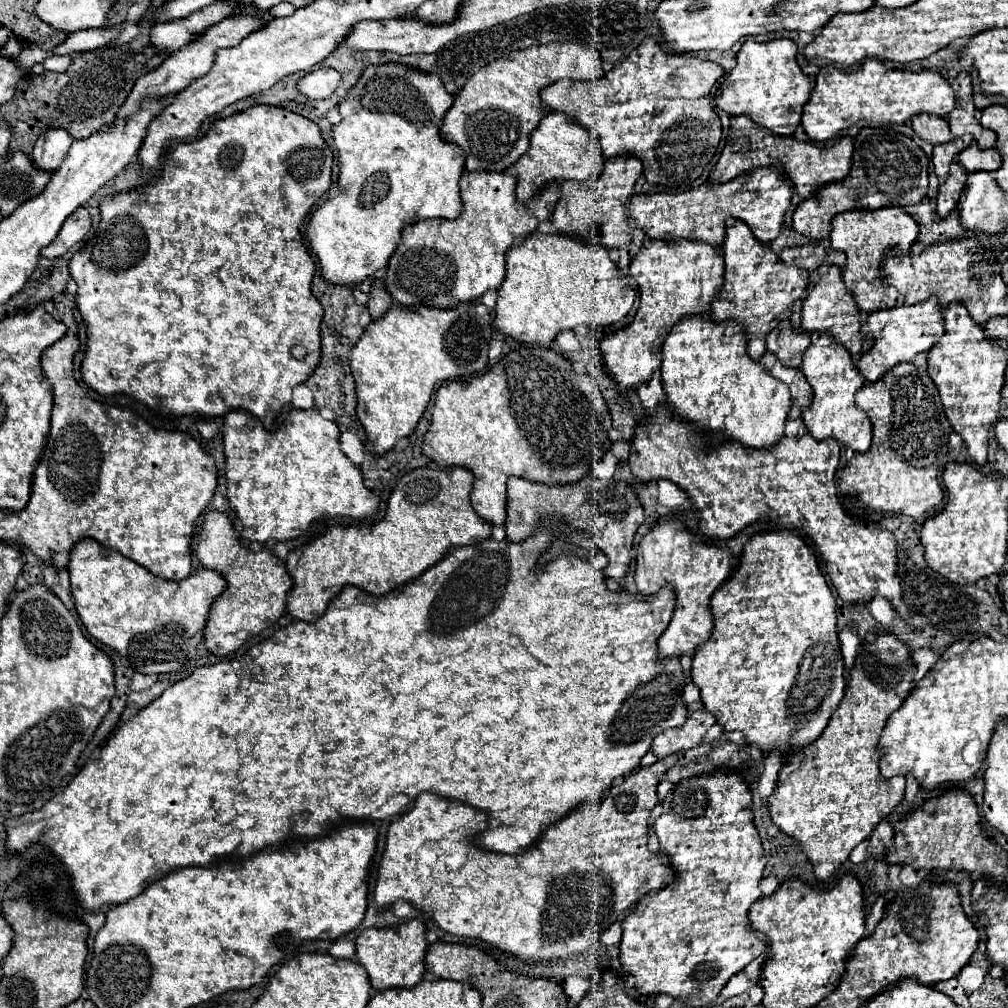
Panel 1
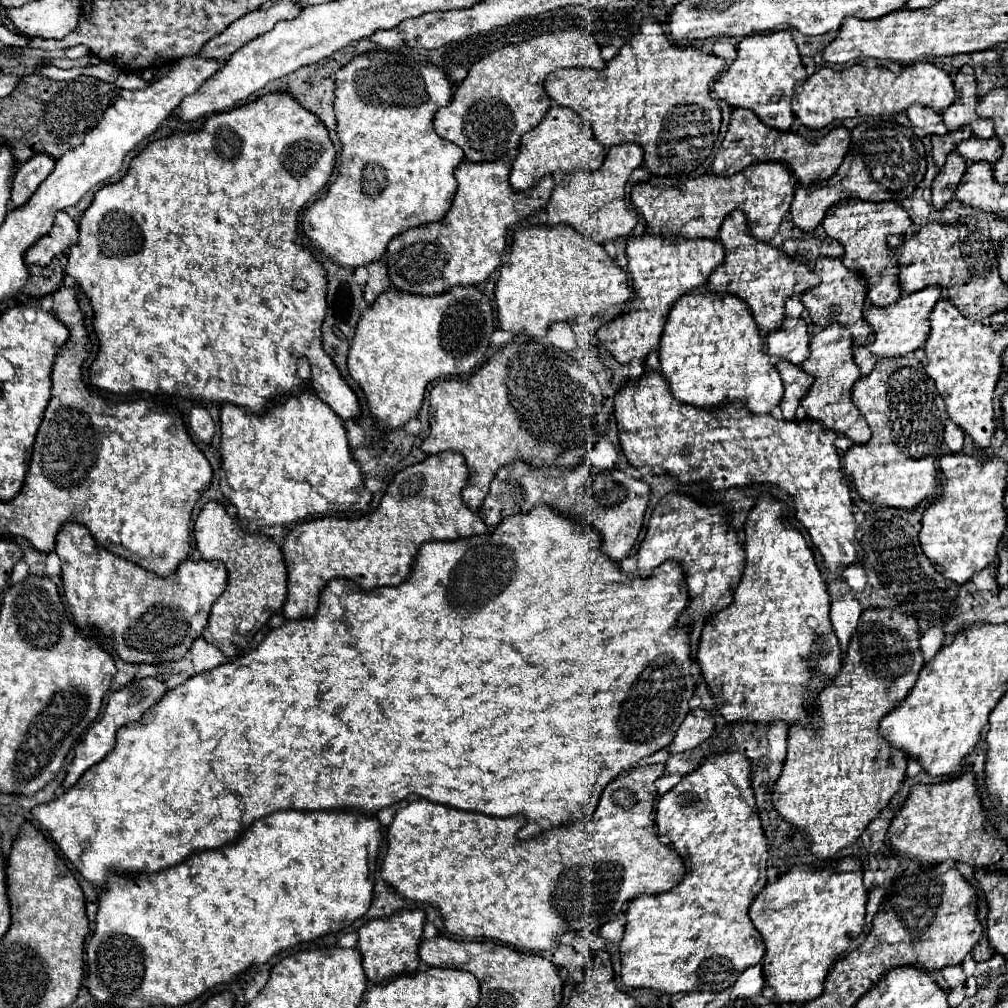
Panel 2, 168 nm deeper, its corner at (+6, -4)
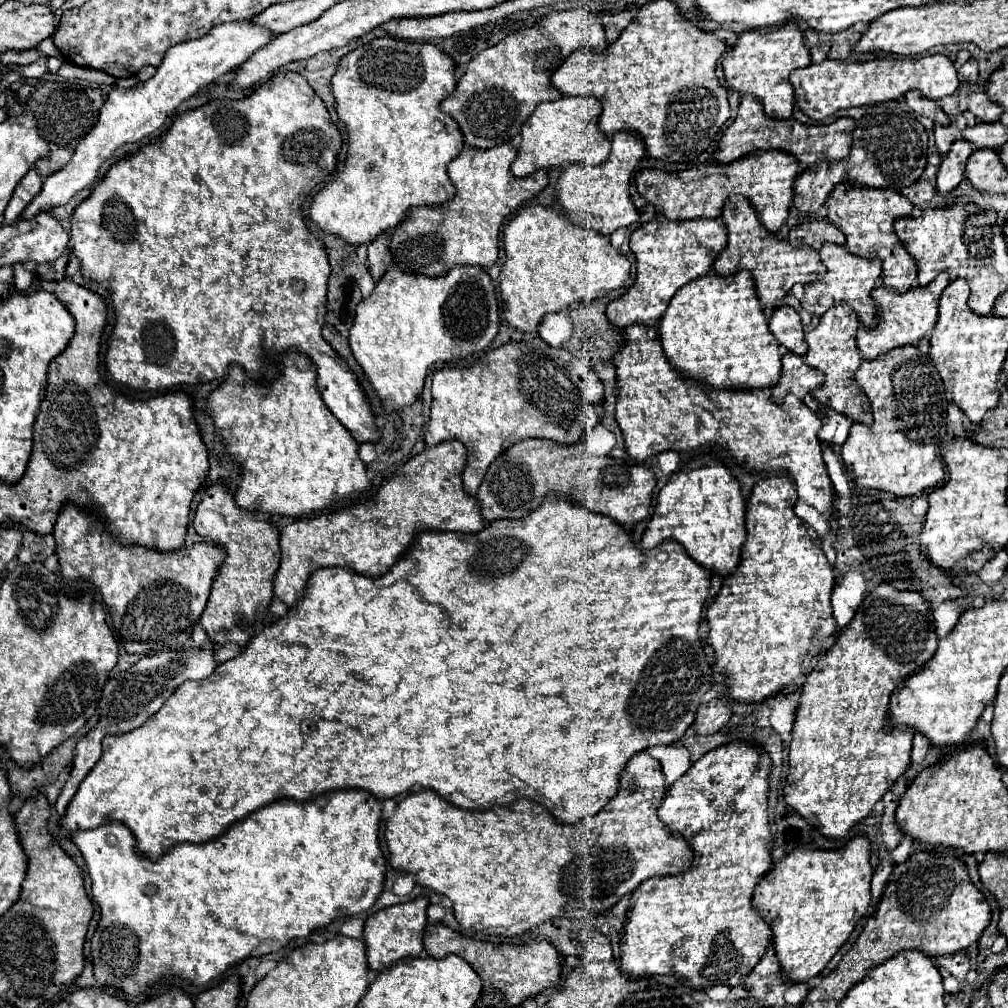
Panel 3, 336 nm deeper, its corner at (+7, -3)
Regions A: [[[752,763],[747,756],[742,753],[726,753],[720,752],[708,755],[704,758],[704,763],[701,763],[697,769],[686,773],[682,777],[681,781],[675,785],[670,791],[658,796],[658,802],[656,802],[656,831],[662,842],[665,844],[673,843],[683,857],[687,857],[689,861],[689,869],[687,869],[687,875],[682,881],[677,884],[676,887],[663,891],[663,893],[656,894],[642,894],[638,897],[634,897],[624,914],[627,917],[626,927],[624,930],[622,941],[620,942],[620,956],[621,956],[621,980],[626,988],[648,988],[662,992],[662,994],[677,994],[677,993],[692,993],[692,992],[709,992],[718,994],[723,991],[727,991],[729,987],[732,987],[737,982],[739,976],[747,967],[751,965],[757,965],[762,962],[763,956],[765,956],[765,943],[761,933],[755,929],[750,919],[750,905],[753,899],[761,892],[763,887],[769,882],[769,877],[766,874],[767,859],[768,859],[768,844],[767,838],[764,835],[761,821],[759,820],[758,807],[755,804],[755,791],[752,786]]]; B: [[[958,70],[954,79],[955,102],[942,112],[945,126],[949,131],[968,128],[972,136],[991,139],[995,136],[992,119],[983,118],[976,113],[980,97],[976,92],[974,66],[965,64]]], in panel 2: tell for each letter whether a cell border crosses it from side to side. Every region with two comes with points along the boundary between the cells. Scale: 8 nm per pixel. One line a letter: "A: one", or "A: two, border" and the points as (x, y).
A: one
B: one

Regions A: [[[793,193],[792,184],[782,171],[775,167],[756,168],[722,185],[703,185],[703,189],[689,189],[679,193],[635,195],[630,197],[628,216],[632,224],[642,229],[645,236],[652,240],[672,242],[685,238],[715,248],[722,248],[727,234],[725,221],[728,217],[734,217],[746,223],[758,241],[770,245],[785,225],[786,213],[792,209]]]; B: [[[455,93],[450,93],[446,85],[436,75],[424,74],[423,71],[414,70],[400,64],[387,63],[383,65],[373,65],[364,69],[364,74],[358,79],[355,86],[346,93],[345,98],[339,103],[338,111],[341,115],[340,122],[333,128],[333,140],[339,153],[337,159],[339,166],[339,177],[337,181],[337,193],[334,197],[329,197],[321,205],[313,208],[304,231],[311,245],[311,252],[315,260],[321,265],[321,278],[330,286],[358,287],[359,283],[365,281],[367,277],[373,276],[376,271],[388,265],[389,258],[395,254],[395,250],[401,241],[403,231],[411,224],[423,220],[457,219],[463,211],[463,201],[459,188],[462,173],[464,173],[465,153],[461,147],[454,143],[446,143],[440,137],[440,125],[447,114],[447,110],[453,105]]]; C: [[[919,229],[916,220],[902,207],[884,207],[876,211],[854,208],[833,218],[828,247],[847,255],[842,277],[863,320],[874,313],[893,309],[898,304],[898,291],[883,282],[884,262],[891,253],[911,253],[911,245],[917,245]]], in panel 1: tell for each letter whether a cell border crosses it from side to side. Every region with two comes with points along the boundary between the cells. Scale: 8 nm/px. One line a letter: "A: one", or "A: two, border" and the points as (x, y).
A: one
B: one
C: one

